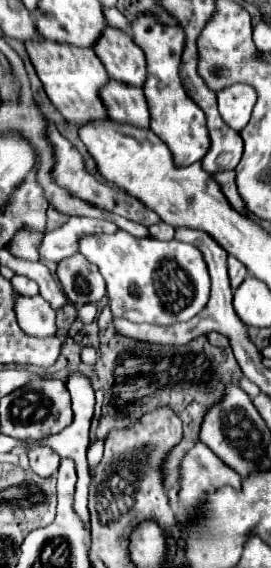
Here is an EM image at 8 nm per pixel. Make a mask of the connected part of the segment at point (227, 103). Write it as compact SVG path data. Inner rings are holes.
M237 84L237 86L221 90L217 94L217 102L219 102L219 114L221 114L223 122L229 128L239 132L249 122L255 94L253 94L251 86Z

